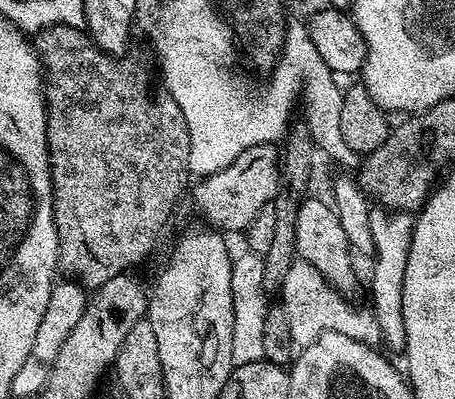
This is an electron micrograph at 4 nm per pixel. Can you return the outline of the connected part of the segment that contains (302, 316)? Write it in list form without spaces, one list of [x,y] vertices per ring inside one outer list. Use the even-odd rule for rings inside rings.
[[[298,258],[291,264],[288,274],[282,283],[280,306],[288,314],[288,326],[292,326],[292,338],[299,349],[308,347],[322,332],[343,332],[356,342],[364,342],[371,346],[382,344],[380,322],[374,317],[369,307],[353,308],[333,284],[329,284],[308,261]]]

